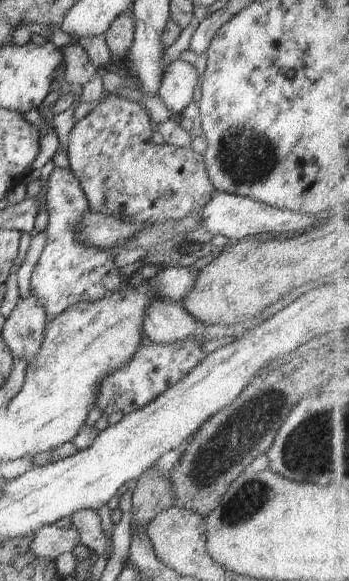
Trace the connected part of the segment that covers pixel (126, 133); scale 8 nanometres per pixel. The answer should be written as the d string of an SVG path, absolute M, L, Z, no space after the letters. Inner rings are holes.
M110 93L102 97L100 103L85 117L74 123L66 150L68 167L79 180L91 212L101 212L143 227L157 222L177 221L190 213L198 214L201 211L216 190L206 172L205 155L195 153L190 147L151 143L154 130L153 121L143 105Z

